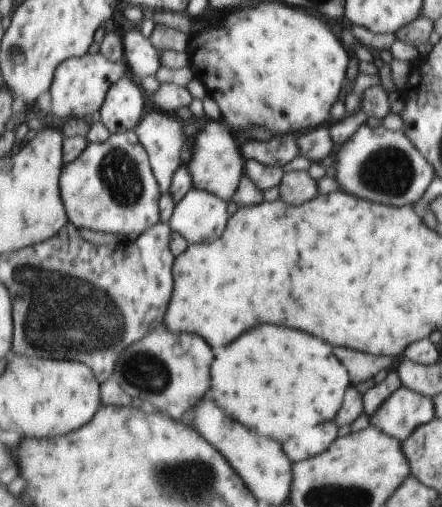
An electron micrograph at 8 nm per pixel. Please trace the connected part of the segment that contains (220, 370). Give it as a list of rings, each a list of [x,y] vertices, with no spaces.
[[[260,325],[256,327],[256,331],[240,335],[240,339],[232,343],[232,347],[216,349],[216,367],[212,367],[212,391],[208,391],[206,397],[212,399],[222,411],[226,411],[228,419],[238,421],[240,425],[256,431],[258,435],[282,443],[288,437],[297,435],[296,431],[302,425],[305,430],[306,425],[316,426],[332,421],[340,405],[343,405],[342,395],[346,394],[348,378],[346,365],[342,367],[336,361],[328,343],[296,329],[286,329],[278,325]]]

